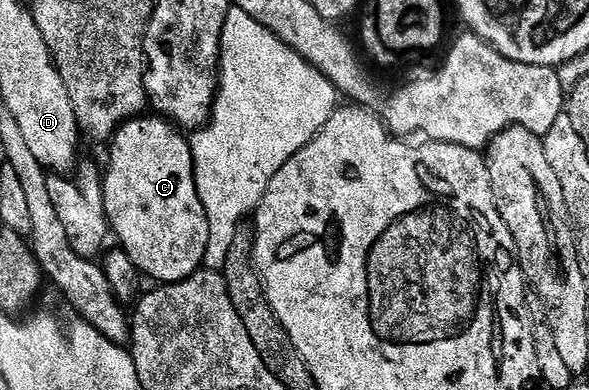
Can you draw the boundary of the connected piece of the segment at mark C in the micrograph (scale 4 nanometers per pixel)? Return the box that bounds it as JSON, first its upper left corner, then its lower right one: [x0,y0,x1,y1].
[100,114,210,284]

